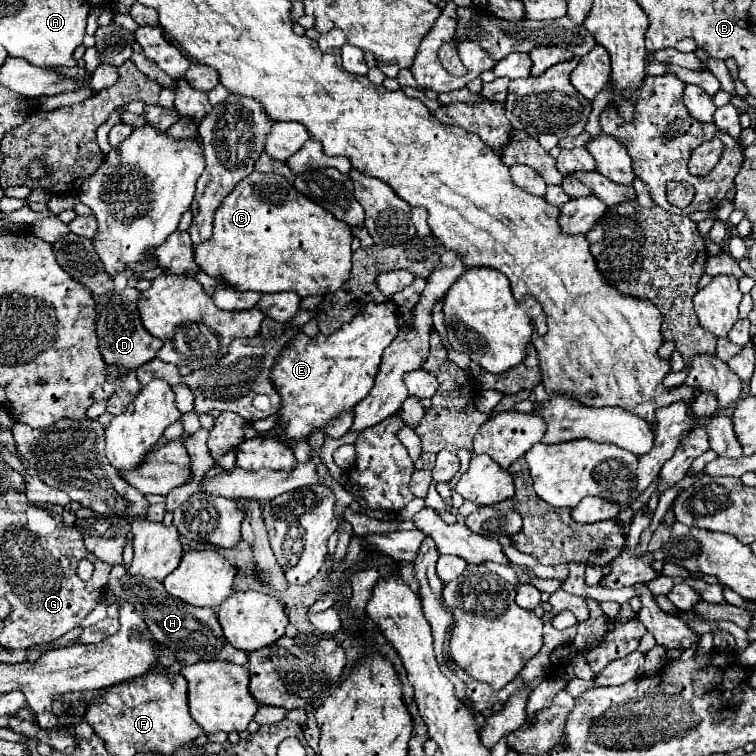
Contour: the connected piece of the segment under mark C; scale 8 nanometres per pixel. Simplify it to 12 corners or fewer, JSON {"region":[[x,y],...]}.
{"region":[[252,172],[194,248],[234,290],[316,296],[352,232],[280,174]]}

